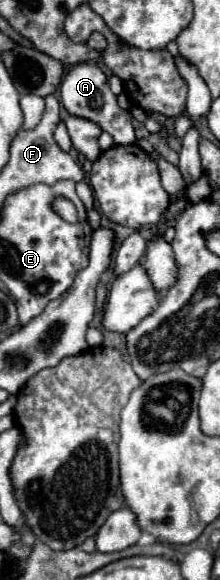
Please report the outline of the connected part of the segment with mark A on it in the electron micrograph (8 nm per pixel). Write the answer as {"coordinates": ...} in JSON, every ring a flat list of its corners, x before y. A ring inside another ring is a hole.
{"coordinates":[[79,63,65,75,59,89,61,89,61,103,71,115,99,123,101,129,107,131,117,145,135,143,135,131,131,125,131,115,117,105,117,99,109,89,107,75,103,73,103,69,99,69,97,65,91,65,91,63]]}

